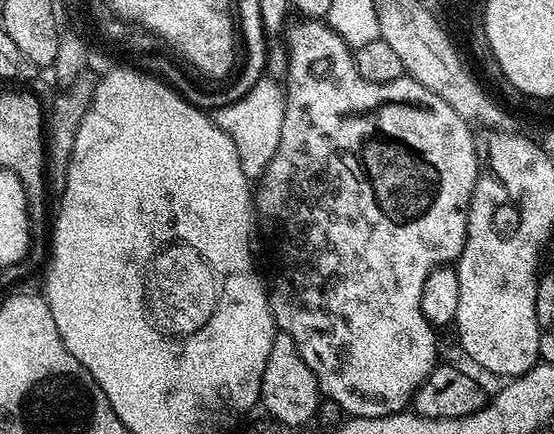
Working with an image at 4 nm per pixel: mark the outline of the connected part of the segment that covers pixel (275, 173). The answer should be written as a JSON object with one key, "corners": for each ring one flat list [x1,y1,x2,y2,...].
{"corners":[[300,19,297,25,289,24,286,29,286,44,288,50,288,75,286,78,286,88,284,91,284,118,282,119,282,139,278,139,278,151,274,151,274,159,270,159,270,163,266,167,263,177,259,178,257,188,254,193,254,205,264,217,269,217,276,224,276,233,280,236,280,273,284,277,276,277,270,281,268,289,268,302,272,308,272,317,276,320,276,328,279,332,290,335,290,339,294,339,294,343,298,347,298,355,302,355,302,359,306,359,306,367,310,367,310,371,314,371,316,382,320,385,321,394,327,400,335,403,341,411,341,414,348,417,385,417,391,413,399,413,405,408,406,402,415,393,416,389,425,381,432,370,438,364,436,358,436,333,437,330,428,322,426,315,422,315,422,287,426,283,426,279,430,275,430,271,434,271,440,265,452,265,460,258,460,252,464,246,464,240,468,238,466,235,466,227,468,226,468,208,472,202,472,192,476,186,476,179,480,176,480,159,476,156,477,138,472,137,473,126,469,122,464,121,458,115,458,111,454,111,454,107,450,107,450,103,446,103,442,99,438,99,438,95,434,95,434,91,430,91,426,87,422,87,422,83,418,83,410,76,402,76,398,79,390,79,390,83,370,83,370,79,362,79,362,75,358,75,356,67,356,59,353,50,344,42,344,38,338,36,332,30,332,26,324,19]]}

